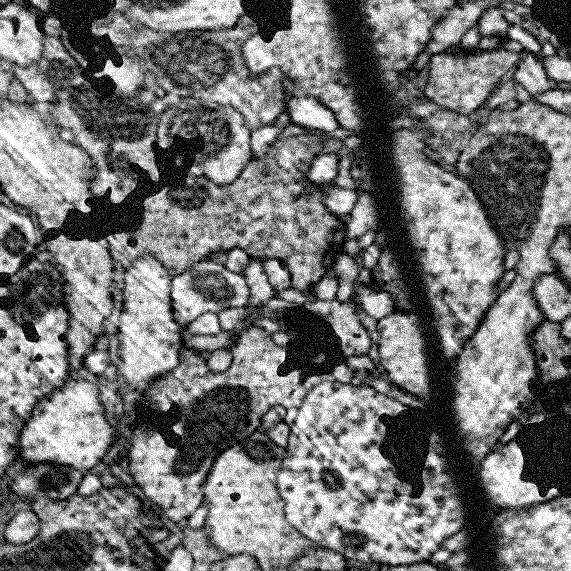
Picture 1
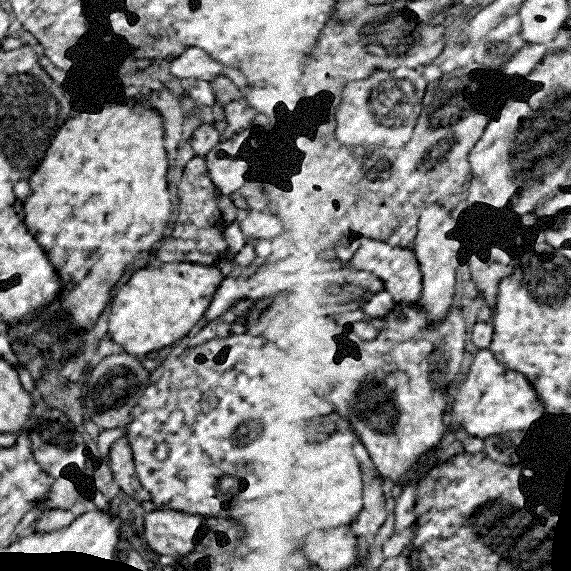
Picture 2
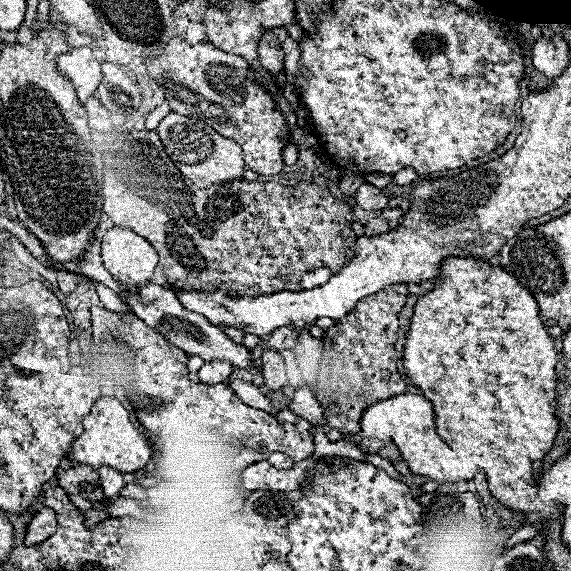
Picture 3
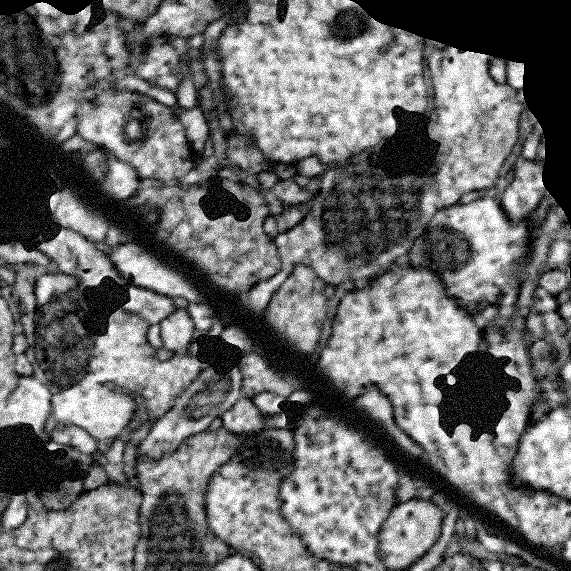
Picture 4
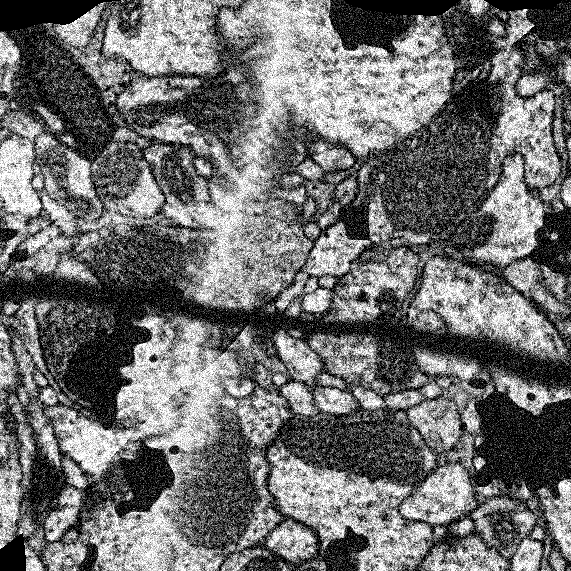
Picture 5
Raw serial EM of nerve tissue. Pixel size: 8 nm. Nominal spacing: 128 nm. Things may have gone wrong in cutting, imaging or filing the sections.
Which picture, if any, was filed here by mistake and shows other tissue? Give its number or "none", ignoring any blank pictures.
none

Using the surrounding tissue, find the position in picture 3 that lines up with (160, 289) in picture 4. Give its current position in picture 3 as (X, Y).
(207, 320)

